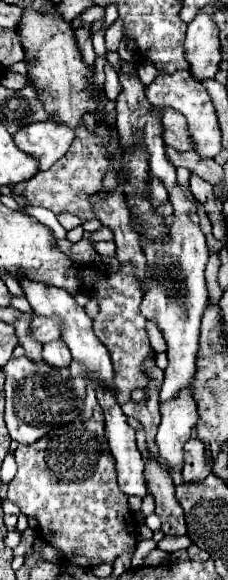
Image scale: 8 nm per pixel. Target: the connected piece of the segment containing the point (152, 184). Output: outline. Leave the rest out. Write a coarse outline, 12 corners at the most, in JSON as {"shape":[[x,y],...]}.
{"shape":[[158,179],[148,181],[152,207],[168,201],[168,191]]}

